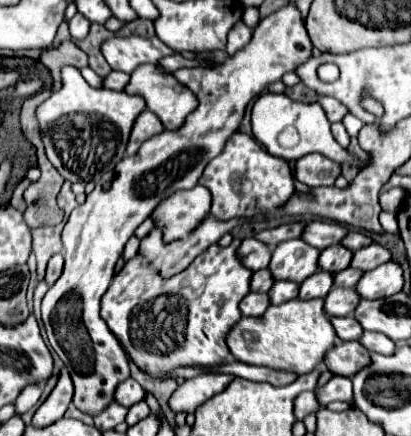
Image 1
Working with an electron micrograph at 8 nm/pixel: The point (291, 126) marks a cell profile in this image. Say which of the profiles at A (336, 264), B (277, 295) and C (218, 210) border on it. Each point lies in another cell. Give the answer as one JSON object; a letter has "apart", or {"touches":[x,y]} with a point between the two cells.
{"A":"apart","B":"apart","C":{"touches":[268,151]}}

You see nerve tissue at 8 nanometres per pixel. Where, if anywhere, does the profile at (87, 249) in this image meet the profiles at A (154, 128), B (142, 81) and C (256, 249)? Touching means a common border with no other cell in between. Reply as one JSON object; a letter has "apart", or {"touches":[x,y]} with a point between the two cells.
{"A":{"touches":[142,142]},"B":{"touches":[195,98]},"C":"apart"}

